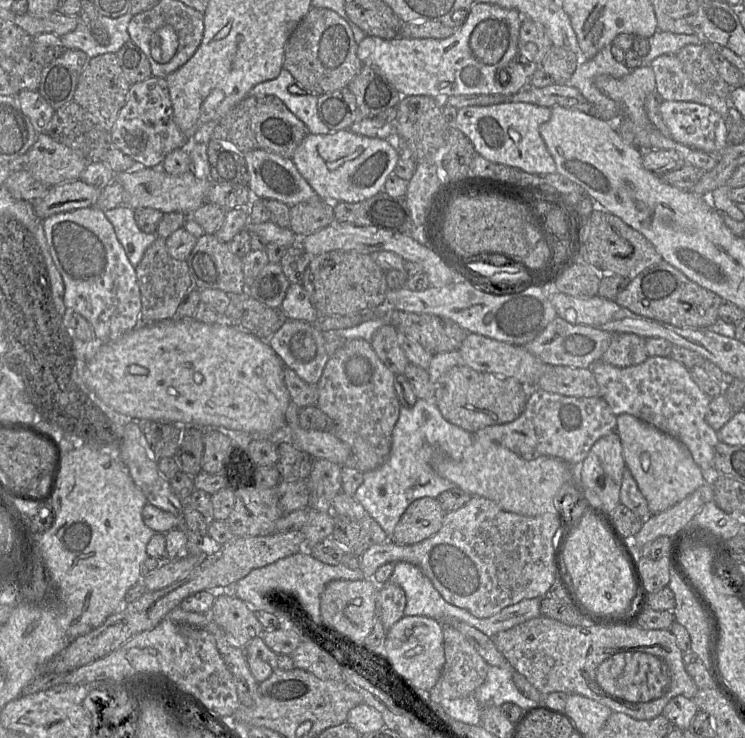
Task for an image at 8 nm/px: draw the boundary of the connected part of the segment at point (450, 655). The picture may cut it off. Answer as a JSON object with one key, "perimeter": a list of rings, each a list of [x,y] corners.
{"perimeter":[[[451,626],[443,630],[445,664],[441,676],[435,686],[429,691],[432,703],[441,704],[443,700],[464,698],[481,686],[486,677],[489,664],[477,652],[467,638]]]}

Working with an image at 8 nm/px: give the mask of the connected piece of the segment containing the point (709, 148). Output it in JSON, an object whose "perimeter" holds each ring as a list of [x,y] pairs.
{"perimeter":[[[663,101],[660,112],[671,138],[678,143],[709,154],[720,154],[728,146],[724,118],[707,105],[687,101]]]}

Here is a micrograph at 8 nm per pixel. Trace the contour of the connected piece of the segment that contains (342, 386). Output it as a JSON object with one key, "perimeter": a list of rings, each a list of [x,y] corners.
{"perimeter":[[[363,339],[345,340],[329,356],[316,385],[316,407],[335,422],[335,436],[351,449],[351,456],[344,466],[364,473],[377,469],[387,460],[400,412],[394,379],[395,374],[381,361],[371,344]]]}

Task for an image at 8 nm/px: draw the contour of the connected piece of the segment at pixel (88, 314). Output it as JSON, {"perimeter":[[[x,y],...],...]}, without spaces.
{"perimeter":[[[96,205],[43,220],[52,260],[64,282],[64,302],[92,326],[96,340],[114,341],[140,325],[141,295],[135,267],[118,241],[105,212]]]}

